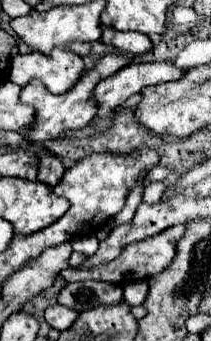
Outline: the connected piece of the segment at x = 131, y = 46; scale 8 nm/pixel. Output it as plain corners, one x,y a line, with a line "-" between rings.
103,27
101,41
105,45
113,45
115,49
119,49
121,53
127,53
127,55
143,55
153,47
151,39
143,33
133,33
133,31
123,33
123,31
109,29
109,27

